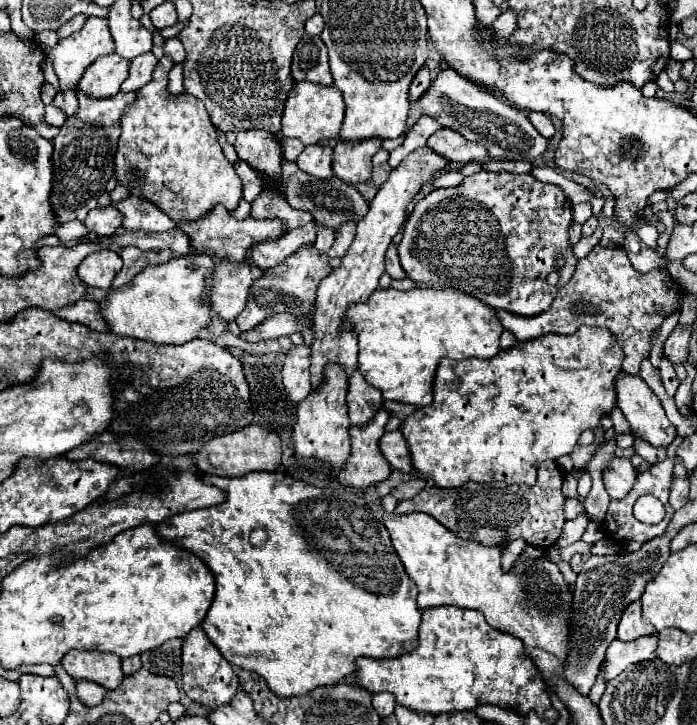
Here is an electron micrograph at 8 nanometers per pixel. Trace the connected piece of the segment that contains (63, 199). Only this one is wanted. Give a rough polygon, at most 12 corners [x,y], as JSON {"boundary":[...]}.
{"boundary":[[137,93],[89,99],[53,139],[57,225],[83,221],[113,177]]}

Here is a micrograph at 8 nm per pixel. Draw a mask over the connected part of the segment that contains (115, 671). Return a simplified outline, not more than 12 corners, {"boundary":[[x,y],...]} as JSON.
{"boundary":[[69,651],[61,667],[73,677],[117,689],[121,659],[113,653]]}

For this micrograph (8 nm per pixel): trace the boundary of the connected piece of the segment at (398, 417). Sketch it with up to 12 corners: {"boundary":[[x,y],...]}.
{"boundary":[[383,401],[389,411],[385,431],[399,429],[401,421],[415,411],[413,405]]}

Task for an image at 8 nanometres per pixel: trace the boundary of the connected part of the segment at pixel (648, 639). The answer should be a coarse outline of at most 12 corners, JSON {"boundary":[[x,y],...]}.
{"boundary":[[657,633],[609,645],[605,677],[657,655]]}

